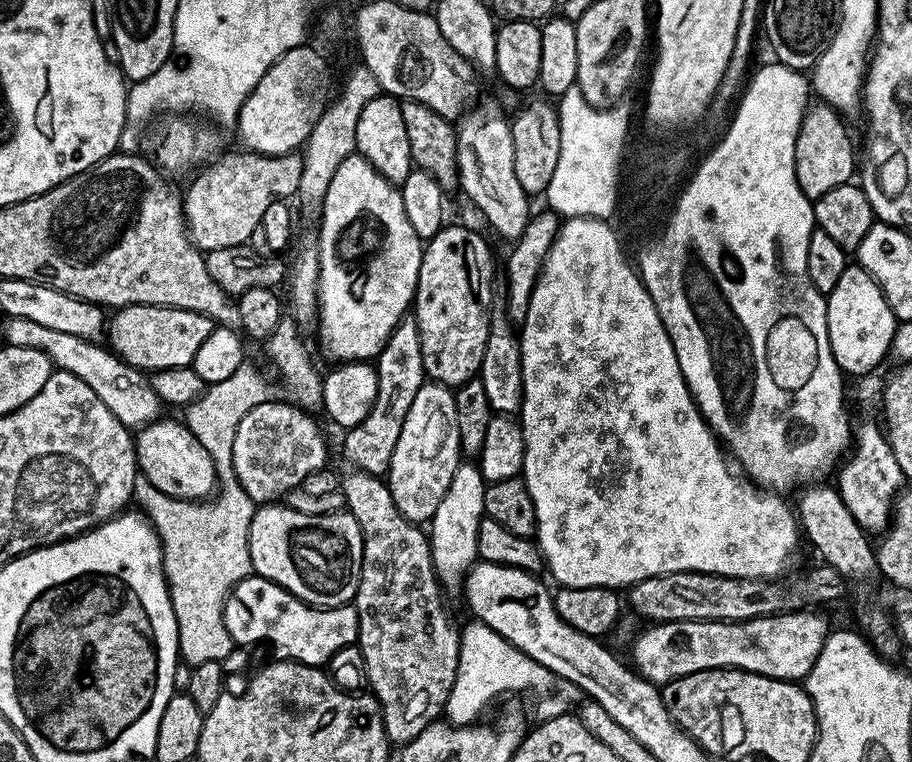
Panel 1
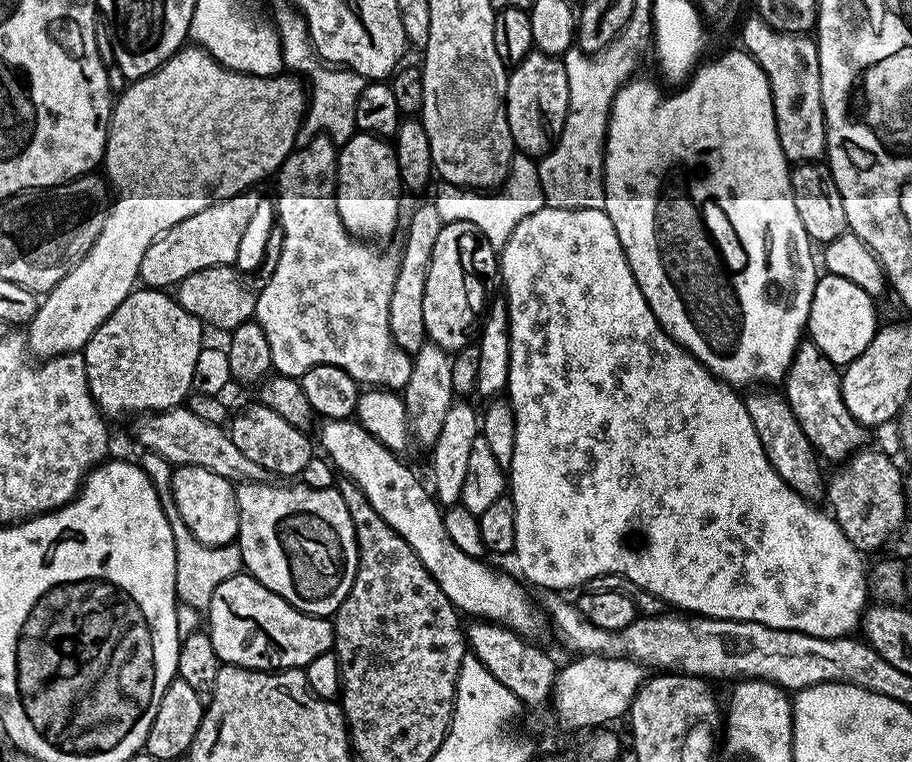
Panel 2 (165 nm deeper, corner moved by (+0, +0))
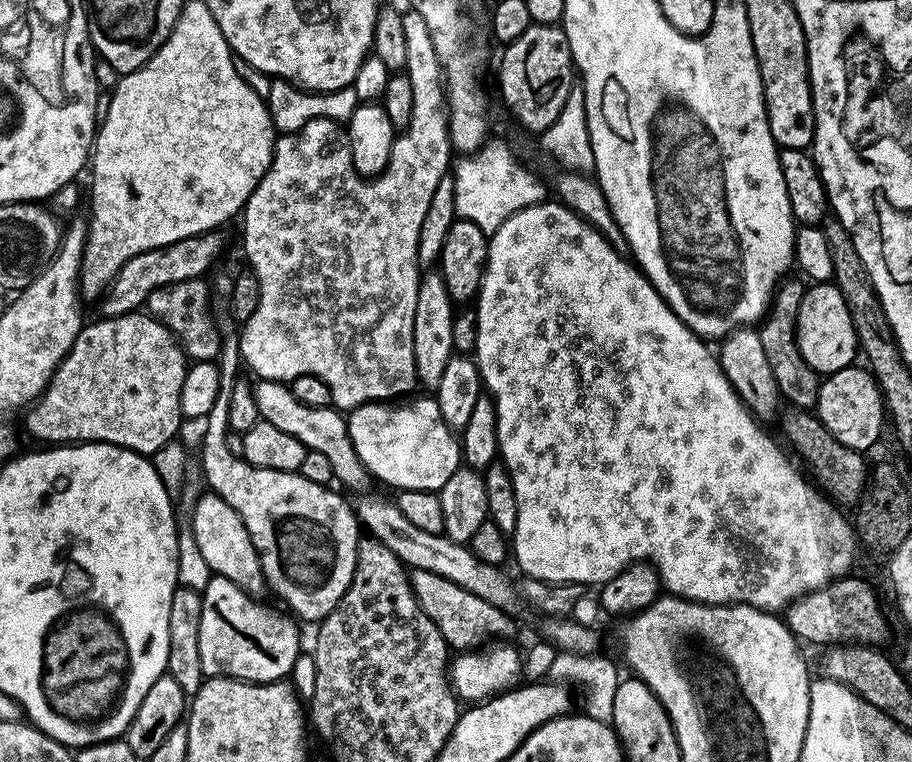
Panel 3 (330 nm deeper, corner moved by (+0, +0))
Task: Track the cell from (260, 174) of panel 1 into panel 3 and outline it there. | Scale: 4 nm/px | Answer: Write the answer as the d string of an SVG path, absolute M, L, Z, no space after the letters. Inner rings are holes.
M220 230L203 232L201 236L182 238L165 248L146 250L142 254L130 258L130 262L126 262L126 266L122 266L122 270L116 275L116 279L99 301L99 315L101 317L121 316L127 312L137 311L141 306L147 305L148 296L154 294L156 288L170 286L174 282L195 280L208 274L204 272L211 270L212 263L219 258L220 251L224 248L222 233L223 231Z

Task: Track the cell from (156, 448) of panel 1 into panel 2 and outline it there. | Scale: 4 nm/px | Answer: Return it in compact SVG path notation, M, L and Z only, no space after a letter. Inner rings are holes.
M182 464L173 467L171 471L170 487L174 494L174 502L190 534L194 534L198 542L215 548L233 543L240 534L240 511L233 481L222 478L222 474L214 474L214 470L206 470L202 466Z

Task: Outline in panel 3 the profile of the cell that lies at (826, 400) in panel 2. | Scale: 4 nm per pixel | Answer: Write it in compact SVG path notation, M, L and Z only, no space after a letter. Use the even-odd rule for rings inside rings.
M785 279L777 287L764 319L759 321L758 331L762 338L766 359L770 362L770 371L774 373L774 382L778 382L781 397L789 405L812 410L816 406L816 395L820 389L821 377L805 365L796 341L798 310L802 306L806 284L803 279L800 279L801 281L787 280Z

